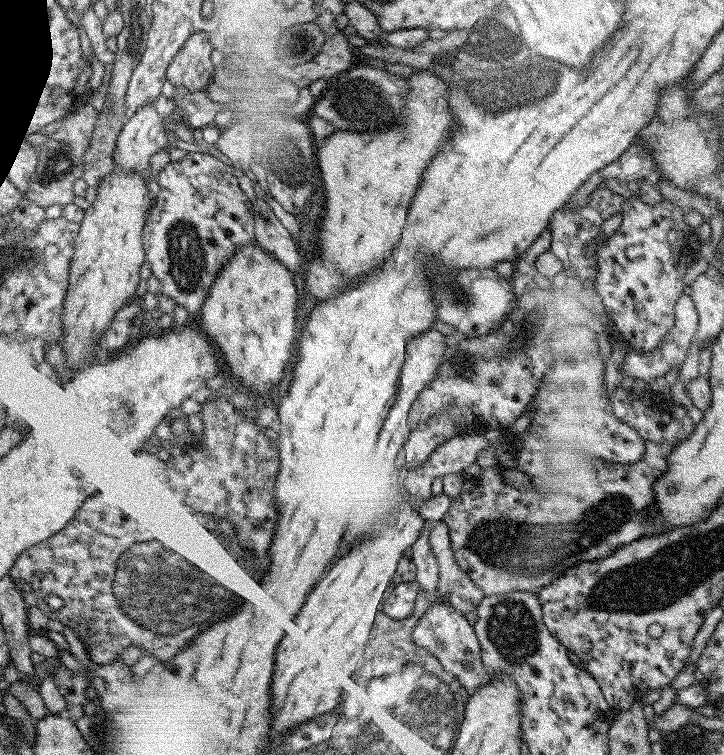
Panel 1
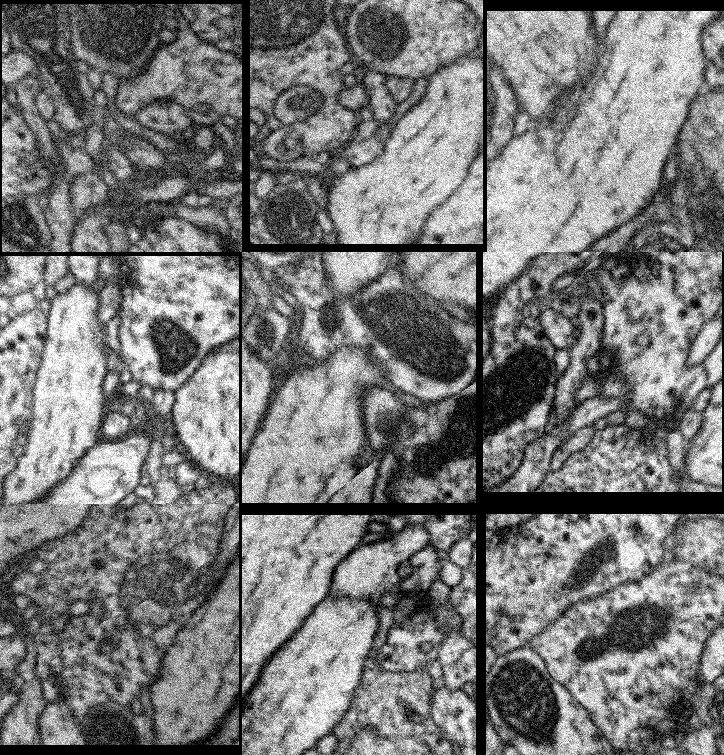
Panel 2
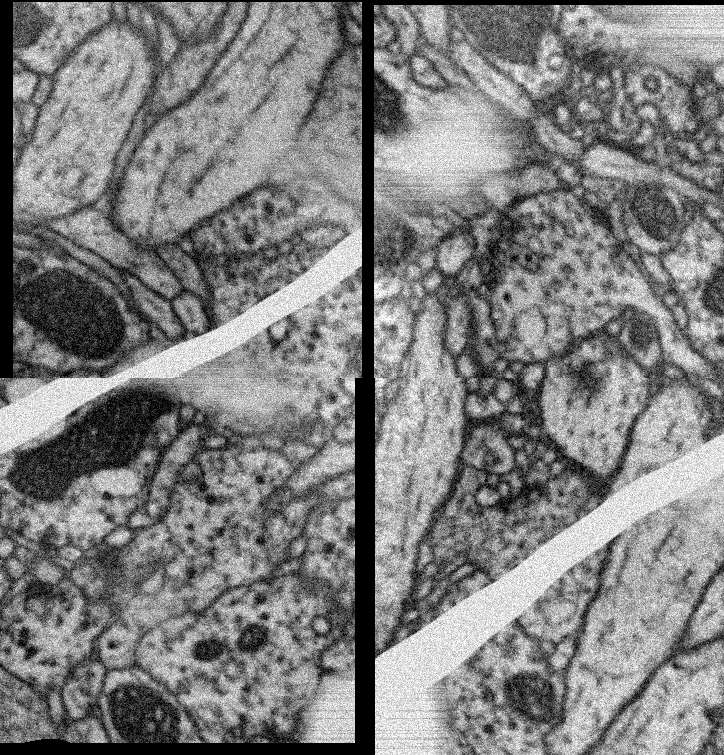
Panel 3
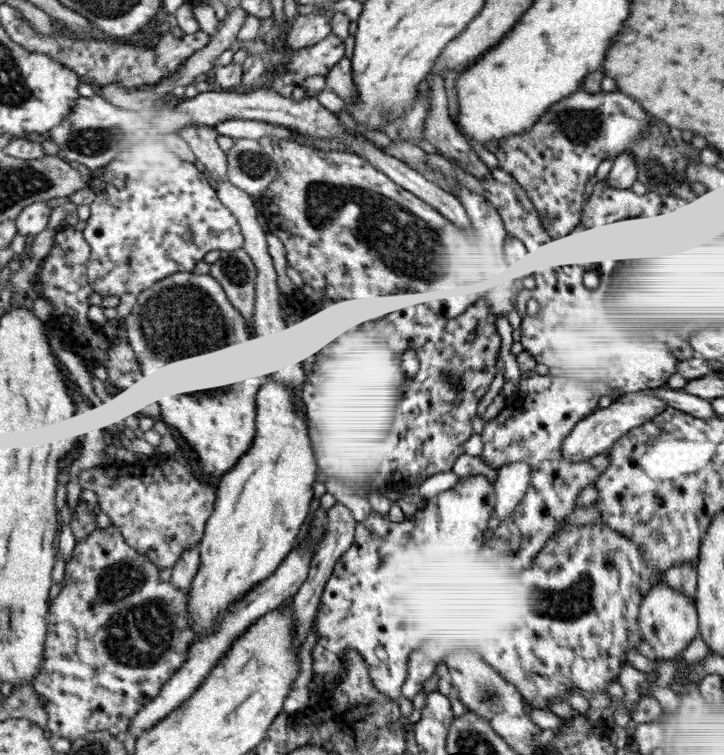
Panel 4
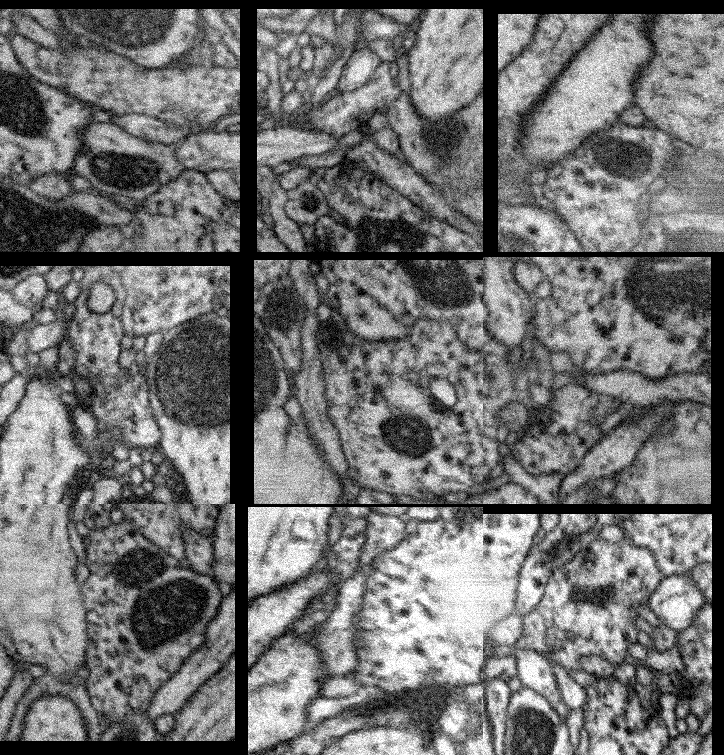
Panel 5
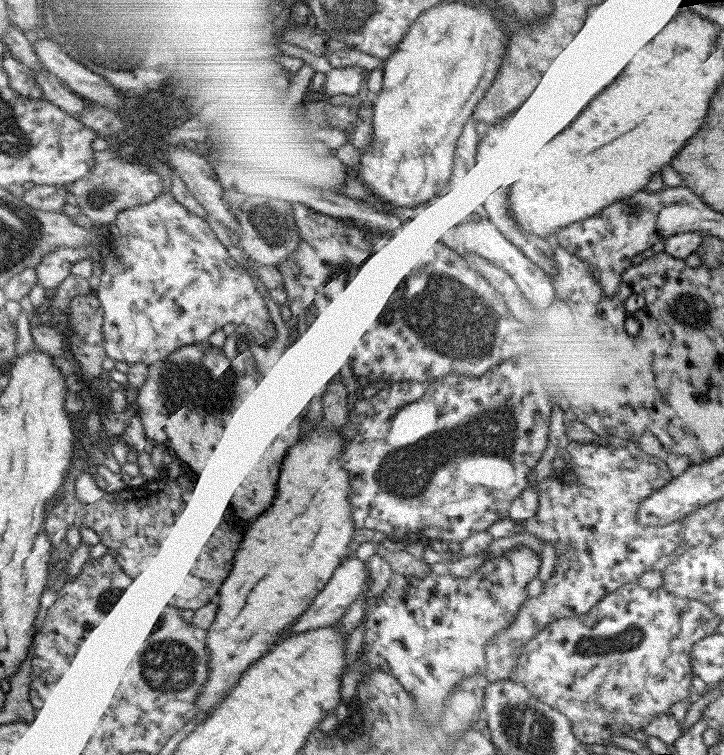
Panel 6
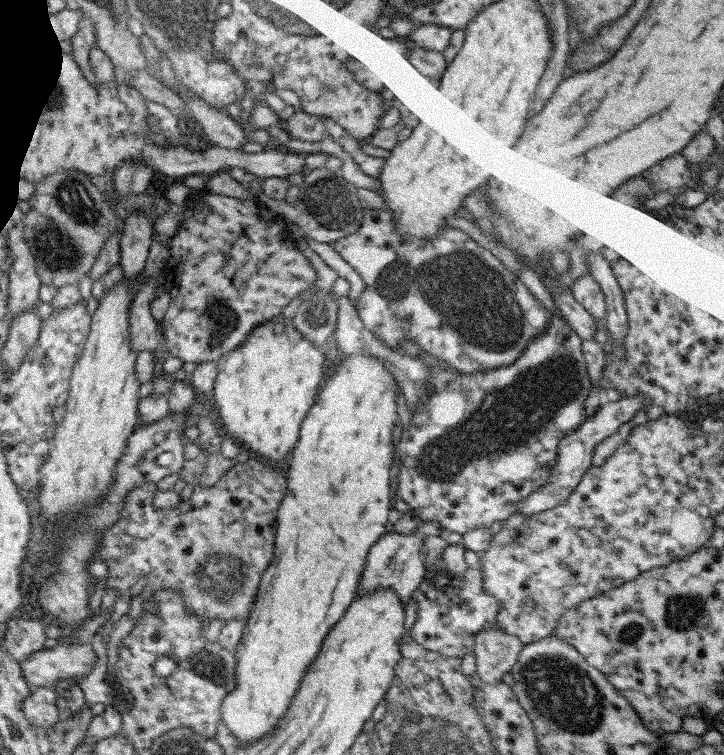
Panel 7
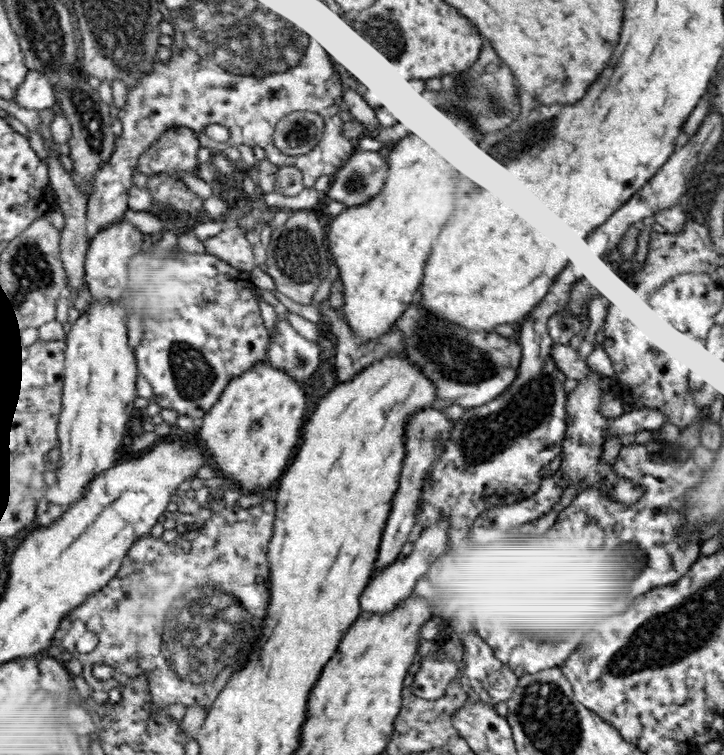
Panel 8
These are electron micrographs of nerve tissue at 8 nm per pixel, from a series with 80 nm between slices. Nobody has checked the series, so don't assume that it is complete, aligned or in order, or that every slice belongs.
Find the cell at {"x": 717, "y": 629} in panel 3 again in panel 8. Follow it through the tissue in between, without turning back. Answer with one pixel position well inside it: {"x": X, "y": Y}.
{"x": 388, "y": 590}

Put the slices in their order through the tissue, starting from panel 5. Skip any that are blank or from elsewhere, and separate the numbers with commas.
5, 4, 6, 3, 7, 2, 8, 1

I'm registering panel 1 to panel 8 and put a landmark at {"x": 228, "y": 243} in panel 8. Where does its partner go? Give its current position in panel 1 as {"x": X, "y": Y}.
{"x": 227, "y": 143}

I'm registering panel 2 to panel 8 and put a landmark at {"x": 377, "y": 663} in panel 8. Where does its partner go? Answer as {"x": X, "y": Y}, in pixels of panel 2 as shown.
{"x": 343, "y": 636}

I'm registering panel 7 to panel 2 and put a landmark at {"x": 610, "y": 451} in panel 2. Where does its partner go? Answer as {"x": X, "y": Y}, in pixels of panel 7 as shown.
{"x": 665, "y": 443}

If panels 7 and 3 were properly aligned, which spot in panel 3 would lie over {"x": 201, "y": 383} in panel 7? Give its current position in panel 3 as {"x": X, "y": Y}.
{"x": 531, "y": 382}

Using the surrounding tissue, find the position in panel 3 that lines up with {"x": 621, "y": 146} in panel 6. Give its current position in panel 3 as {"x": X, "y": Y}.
{"x": 236, "y": 123}

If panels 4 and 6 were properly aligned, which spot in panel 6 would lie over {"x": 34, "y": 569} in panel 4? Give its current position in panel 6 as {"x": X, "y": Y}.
{"x": 32, "y": 586}

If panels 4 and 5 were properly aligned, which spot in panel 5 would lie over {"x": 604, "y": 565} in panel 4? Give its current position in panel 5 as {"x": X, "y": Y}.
{"x": 631, "y": 564}

